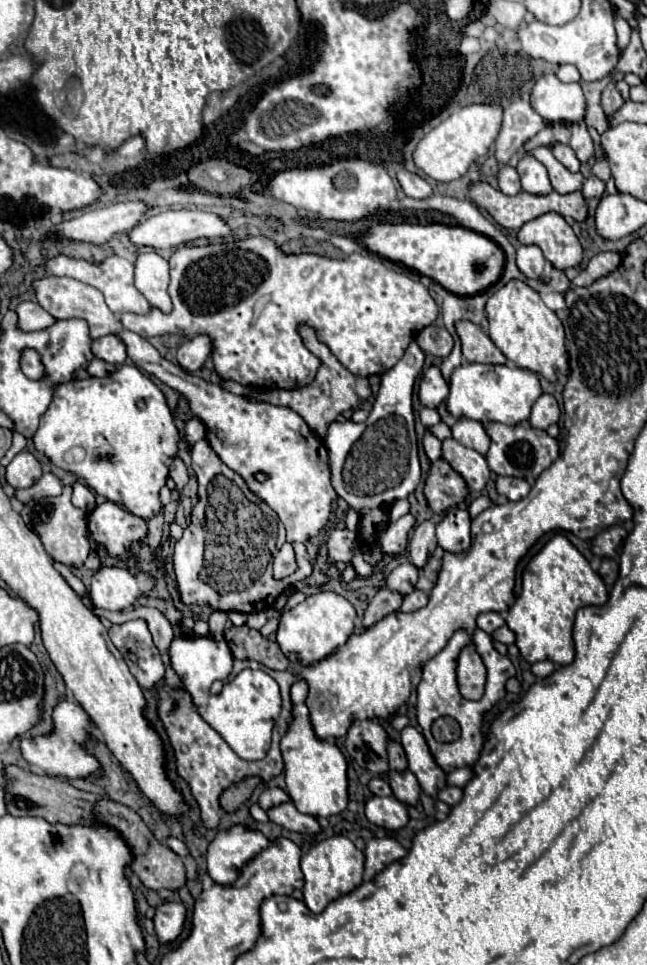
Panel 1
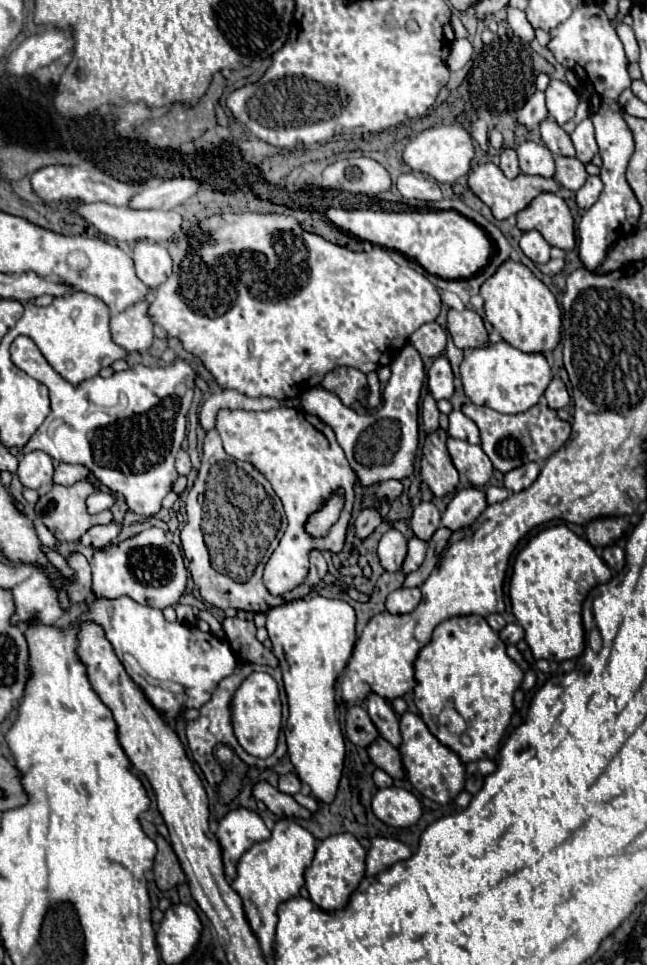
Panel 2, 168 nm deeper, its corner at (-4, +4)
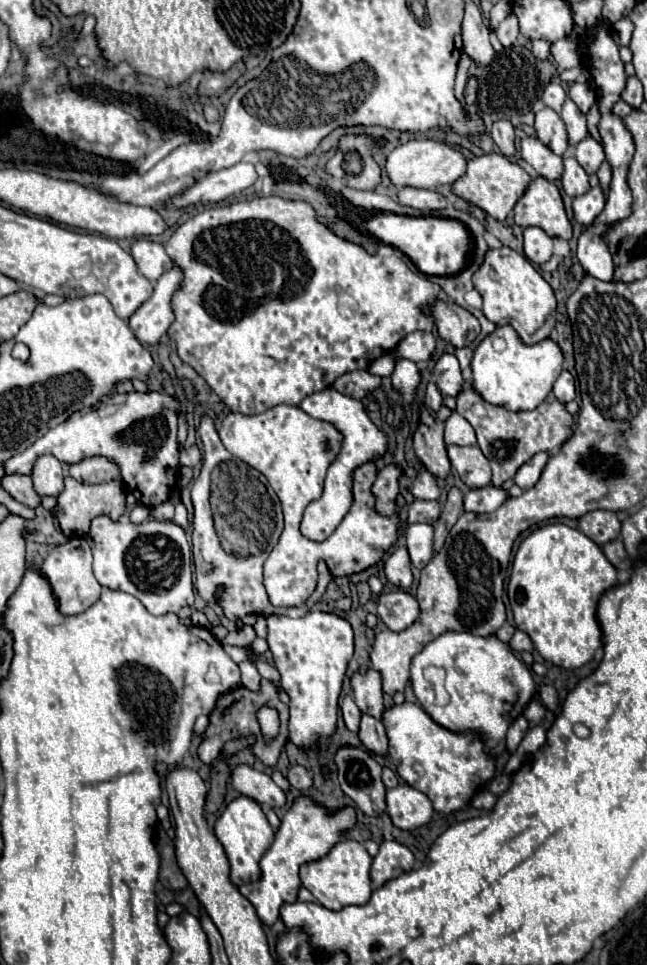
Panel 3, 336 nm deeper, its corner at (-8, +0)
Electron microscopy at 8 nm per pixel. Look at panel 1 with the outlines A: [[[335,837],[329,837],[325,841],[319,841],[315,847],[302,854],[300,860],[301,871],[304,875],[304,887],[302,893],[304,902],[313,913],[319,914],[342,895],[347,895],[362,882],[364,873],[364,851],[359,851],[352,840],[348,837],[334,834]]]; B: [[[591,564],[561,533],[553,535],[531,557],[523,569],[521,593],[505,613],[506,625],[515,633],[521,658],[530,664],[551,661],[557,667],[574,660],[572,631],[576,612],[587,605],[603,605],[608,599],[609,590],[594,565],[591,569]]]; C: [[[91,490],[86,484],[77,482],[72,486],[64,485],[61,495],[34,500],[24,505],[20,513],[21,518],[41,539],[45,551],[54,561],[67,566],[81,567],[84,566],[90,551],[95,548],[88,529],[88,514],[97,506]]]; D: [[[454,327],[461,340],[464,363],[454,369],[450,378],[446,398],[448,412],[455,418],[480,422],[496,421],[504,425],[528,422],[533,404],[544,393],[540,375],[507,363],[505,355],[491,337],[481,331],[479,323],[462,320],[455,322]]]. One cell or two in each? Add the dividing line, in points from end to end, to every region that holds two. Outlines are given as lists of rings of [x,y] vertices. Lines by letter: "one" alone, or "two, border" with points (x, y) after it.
A: one
B: one
C: two, border (72, 485), (71, 501), (88, 513)
D: two, border (464, 362), (485, 363), (506, 363)

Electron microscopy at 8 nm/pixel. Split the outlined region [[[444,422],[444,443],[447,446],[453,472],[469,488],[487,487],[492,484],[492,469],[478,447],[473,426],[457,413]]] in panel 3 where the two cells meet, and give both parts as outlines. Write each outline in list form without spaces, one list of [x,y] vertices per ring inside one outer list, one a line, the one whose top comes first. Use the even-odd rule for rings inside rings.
[[[452,411],[452,415],[444,422],[444,443],[445,446],[460,445],[471,446],[476,445],[477,438],[473,426],[457,413]]]
[[[478,445],[447,446],[449,461],[453,472],[469,488],[487,487],[492,484],[492,469]]]

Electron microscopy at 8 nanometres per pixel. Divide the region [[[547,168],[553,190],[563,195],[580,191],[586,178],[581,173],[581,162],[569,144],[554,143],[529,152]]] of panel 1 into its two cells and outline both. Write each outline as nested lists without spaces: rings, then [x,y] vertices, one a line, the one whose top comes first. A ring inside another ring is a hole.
[[[554,143],[550,146],[550,149],[553,156],[556,157],[561,164],[565,165],[567,169],[572,172],[581,171],[582,164],[579,162],[579,159],[577,159],[576,154],[569,144]]]
[[[540,146],[529,152],[547,168],[553,190],[563,195],[580,191],[586,178],[580,172],[572,172],[551,153],[550,147]]]

